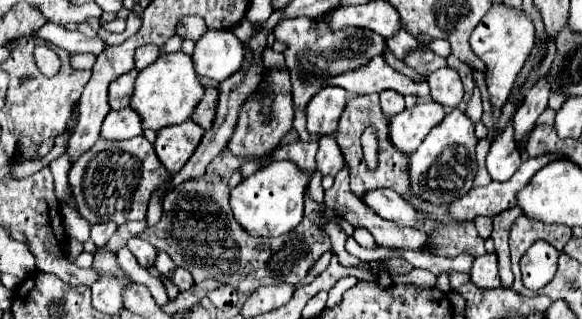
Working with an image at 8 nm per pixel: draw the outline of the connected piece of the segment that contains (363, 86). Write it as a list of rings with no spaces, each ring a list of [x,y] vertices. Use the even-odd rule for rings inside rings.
[[[381,55],[373,57],[367,65],[363,65],[363,69],[353,69],[353,71],[329,77],[326,84],[342,87],[349,94],[357,95],[381,93],[385,89],[393,89],[403,95],[419,95],[419,97],[429,95],[427,81],[421,81],[421,83],[411,81],[409,77],[391,69]]]

